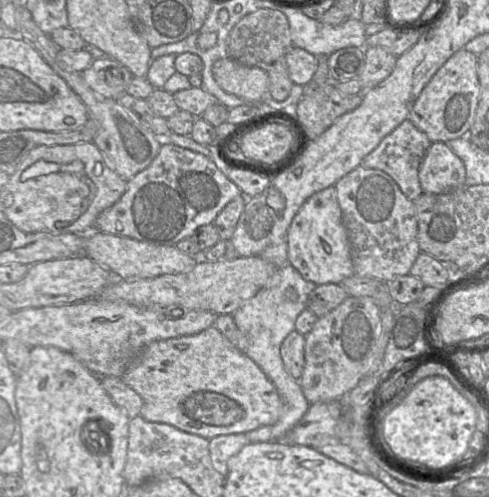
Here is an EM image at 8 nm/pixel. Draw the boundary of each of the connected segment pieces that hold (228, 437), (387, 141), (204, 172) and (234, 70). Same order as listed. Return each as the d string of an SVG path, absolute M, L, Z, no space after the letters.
M246 433L225 434L209 439L209 451L212 465L216 471L226 476L228 460L250 443Z
M406 119L365 156L360 165L364 168L385 172L396 182L403 194L409 200L414 201L423 193L418 171L431 143L424 132L415 127L409 119Z
M163 143L152 163L127 182L121 198L99 214L93 231L176 245L190 238L199 227L213 223L219 212L241 193L209 157Z
M230 57L217 60L212 67L217 84L248 104L262 103L269 94L269 76L259 67L249 67Z

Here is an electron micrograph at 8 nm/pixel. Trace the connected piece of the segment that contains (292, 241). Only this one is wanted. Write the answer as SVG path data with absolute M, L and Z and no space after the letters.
M334 186L310 196L293 218L287 233L288 263L317 285L339 284L355 274L350 245Z

